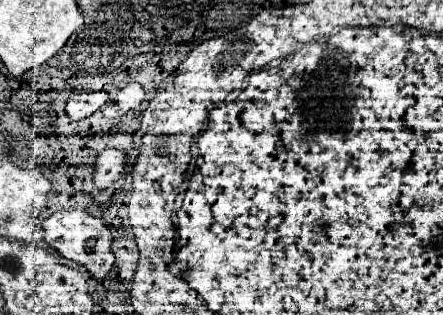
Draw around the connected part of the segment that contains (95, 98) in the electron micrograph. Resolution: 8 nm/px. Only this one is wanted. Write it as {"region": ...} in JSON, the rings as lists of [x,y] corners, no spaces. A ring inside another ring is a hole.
{"region":[[[100,90],[100,92],[90,92],[90,94],[76,94],[68,100],[66,104],[66,114],[74,120],[82,120],[90,114],[94,114],[106,100],[108,100],[108,92]]]}

